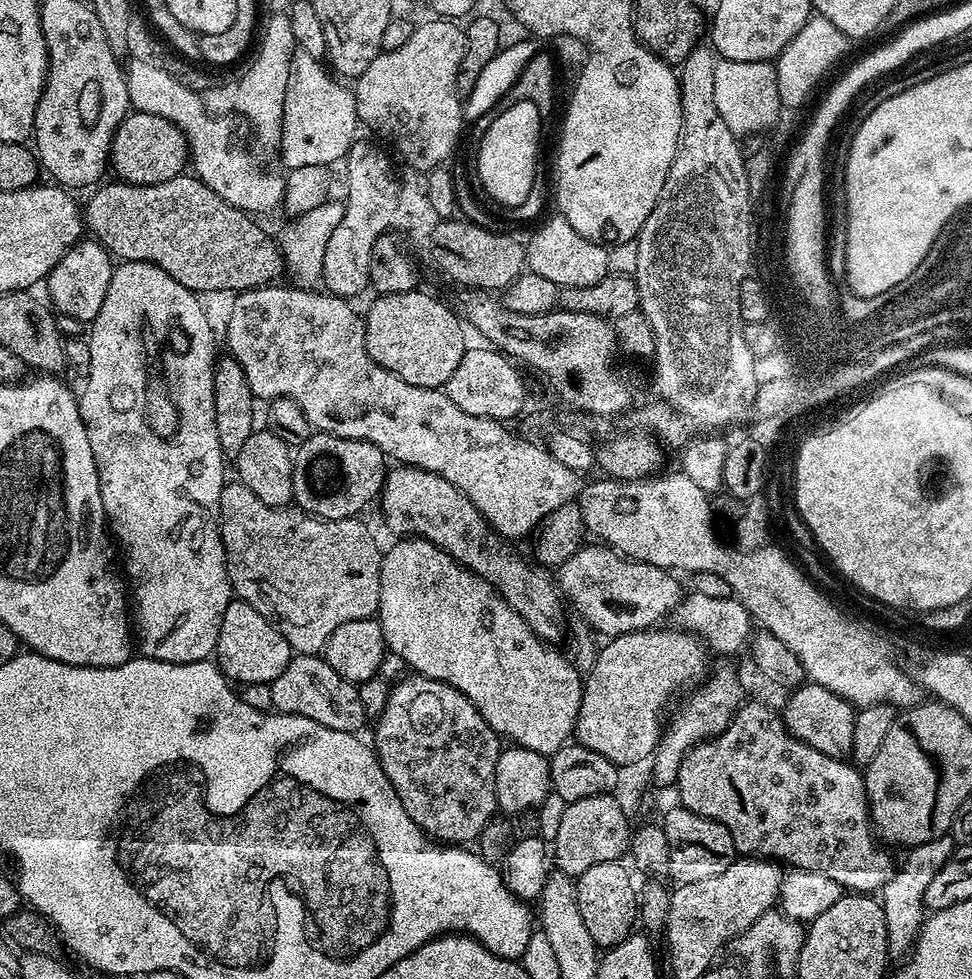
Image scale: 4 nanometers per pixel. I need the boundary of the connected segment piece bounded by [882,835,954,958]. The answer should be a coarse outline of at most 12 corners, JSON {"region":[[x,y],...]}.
{"region":[[951,835],[911,845],[882,889],[888,951],[904,958]]}

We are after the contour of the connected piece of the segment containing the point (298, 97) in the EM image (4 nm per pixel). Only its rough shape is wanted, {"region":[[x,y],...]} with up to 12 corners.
{"region":[[294,52],[284,98],[289,169],[340,164],[357,139],[353,89]]}

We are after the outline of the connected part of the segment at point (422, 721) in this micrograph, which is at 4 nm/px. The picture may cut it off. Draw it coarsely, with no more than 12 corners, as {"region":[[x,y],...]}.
{"region":[[408,674],[374,751],[445,845],[497,811],[501,737],[449,684]]}

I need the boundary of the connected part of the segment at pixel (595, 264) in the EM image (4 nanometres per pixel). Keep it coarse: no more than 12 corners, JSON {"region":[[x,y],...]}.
{"region":[[553,214],[526,240],[526,268],[561,289],[608,271],[608,248]]}

